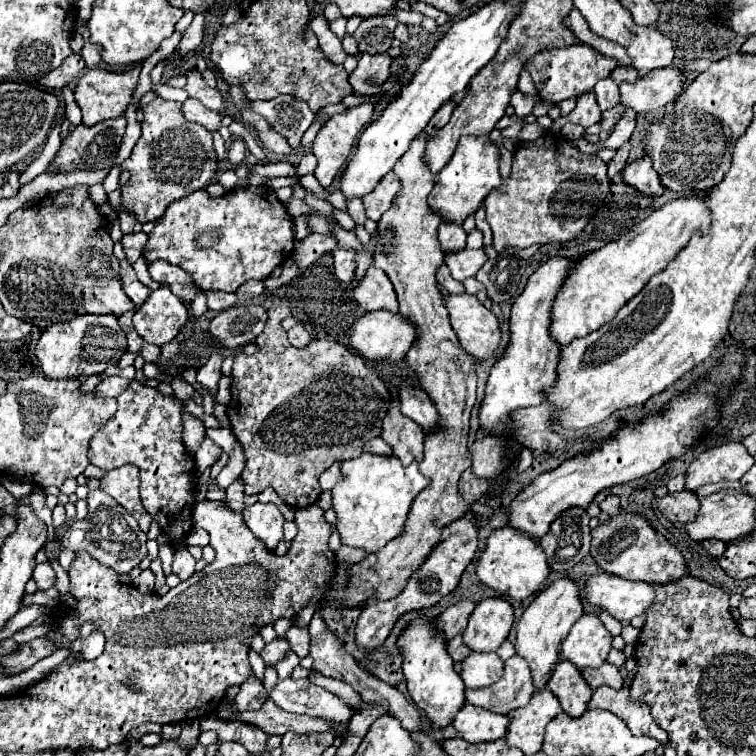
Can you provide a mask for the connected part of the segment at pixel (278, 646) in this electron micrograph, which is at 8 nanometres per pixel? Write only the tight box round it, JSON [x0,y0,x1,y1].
[260,639,290,665]

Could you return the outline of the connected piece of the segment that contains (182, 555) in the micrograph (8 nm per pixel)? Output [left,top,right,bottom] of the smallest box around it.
[172,548,196,581]

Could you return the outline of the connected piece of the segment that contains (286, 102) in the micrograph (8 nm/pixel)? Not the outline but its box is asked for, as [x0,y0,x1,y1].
[252,95,314,149]

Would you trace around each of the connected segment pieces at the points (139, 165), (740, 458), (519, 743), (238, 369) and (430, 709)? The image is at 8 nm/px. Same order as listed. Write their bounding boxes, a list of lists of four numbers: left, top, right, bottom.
[[120,97,214,223],[684,443,754,491],[506,691,562,755],[228,303,392,509],[398,619,464,729]]

